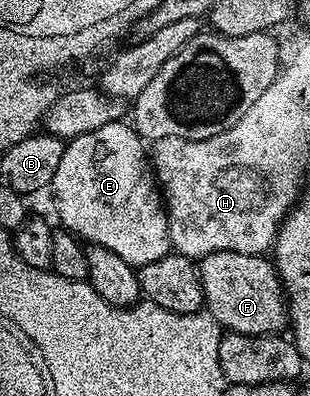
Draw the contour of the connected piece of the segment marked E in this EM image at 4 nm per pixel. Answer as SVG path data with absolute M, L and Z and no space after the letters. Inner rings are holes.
M119 122L100 126L92 134L80 134L66 144L60 166L56 169L52 191L58 203L61 227L74 233L86 244L99 244L112 254L120 254L136 270L156 258L164 258L170 251L170 219L166 216L166 206L162 193L154 179L147 145L129 123Z

